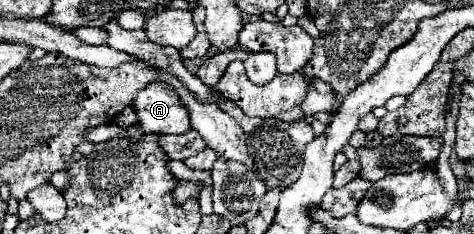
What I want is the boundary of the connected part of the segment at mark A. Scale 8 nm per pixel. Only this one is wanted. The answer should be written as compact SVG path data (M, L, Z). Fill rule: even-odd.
M153 82L133 100L145 134L187 134L191 120L177 92L165 82Z

